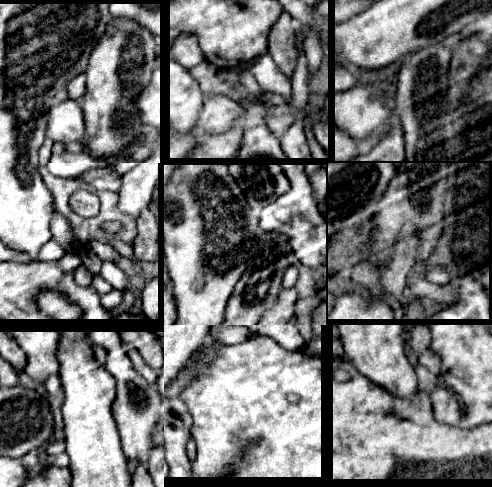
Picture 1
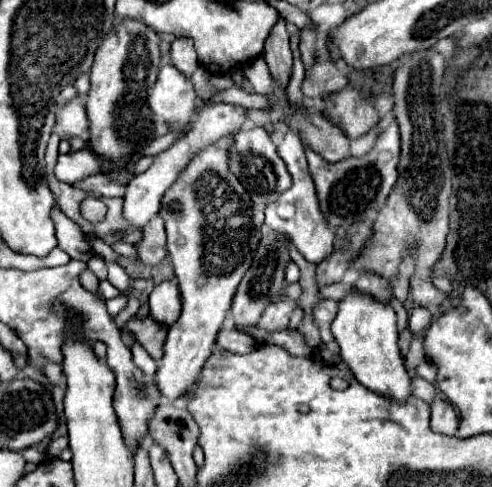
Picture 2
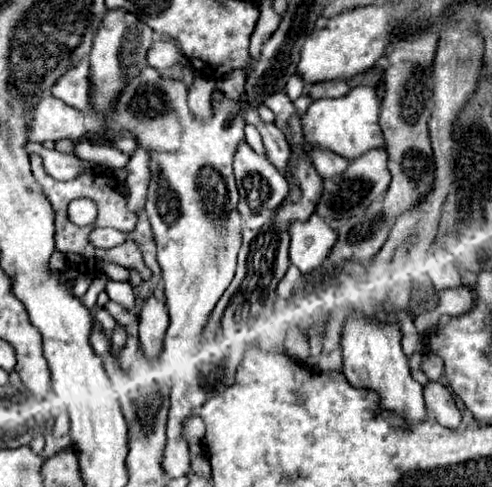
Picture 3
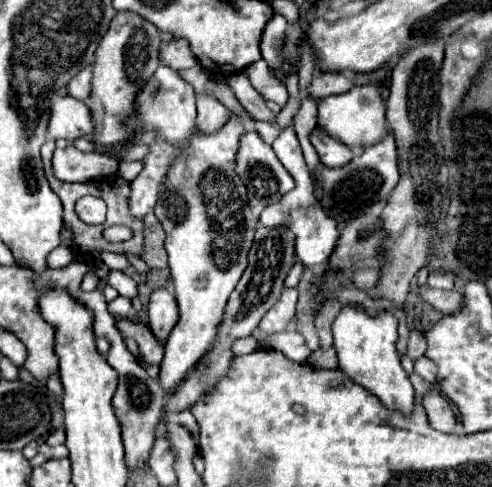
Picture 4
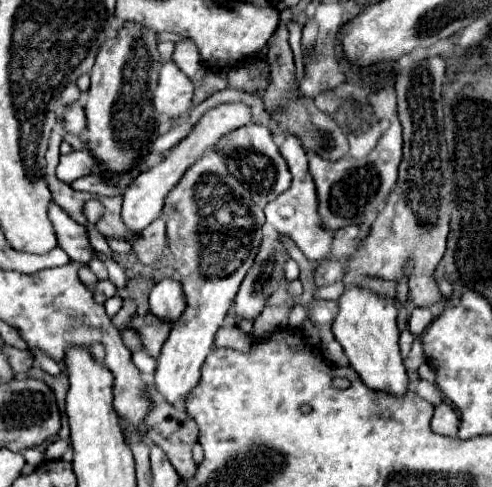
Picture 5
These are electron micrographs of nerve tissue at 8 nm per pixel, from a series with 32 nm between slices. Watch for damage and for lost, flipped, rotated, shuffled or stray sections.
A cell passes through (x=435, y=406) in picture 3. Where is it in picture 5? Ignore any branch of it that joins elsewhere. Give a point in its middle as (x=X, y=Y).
(x=445, y=422)

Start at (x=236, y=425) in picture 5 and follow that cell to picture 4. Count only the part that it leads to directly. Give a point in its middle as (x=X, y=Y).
(x=293, y=465)

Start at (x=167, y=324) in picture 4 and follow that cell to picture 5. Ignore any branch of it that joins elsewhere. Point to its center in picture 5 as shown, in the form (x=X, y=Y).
(x=167, y=303)

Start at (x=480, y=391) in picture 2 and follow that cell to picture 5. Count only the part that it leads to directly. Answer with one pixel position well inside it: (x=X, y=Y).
(x=476, y=368)

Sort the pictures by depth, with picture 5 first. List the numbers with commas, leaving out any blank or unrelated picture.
5, 2, 1, 4, 3

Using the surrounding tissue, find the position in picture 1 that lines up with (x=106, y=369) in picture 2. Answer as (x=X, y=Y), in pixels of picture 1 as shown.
(x=105, y=376)

